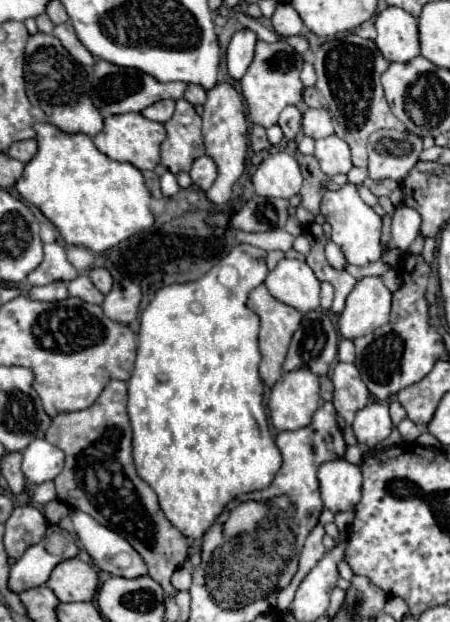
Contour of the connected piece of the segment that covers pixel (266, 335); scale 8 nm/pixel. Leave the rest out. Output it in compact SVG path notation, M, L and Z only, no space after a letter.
M264 285L256 287L250 295L248 295L248 309L252 309L258 317L260 317L260 351L262 351L262 363L260 363L260 377L262 381L272 387L280 377L282 377L282 363L286 359L288 353L288 345L290 339L294 335L294 331L298 329L300 321L302 321L302 313L296 311L290 305L280 303L278 299L274 299L268 289Z

